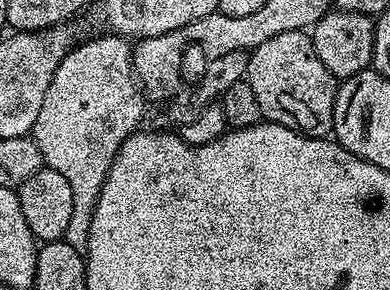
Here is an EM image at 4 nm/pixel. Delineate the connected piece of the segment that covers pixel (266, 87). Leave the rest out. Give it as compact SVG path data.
M306 31L279 32L279 36L263 40L249 54L247 81L268 121L283 124L308 138L324 138L332 131L339 82L323 68L323 60L315 56L312 37Z

